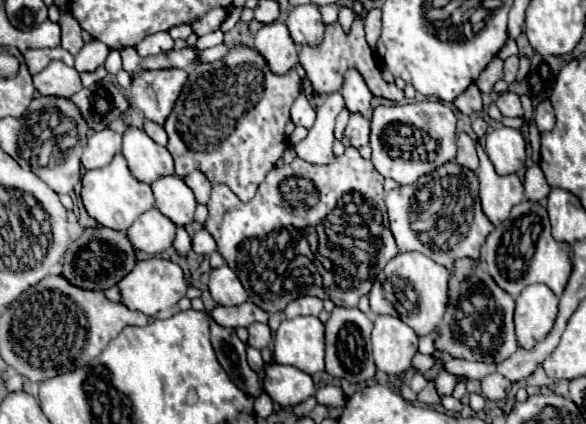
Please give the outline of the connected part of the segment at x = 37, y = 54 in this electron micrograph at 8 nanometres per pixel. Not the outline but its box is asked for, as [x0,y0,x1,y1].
[23,46,73,76]

